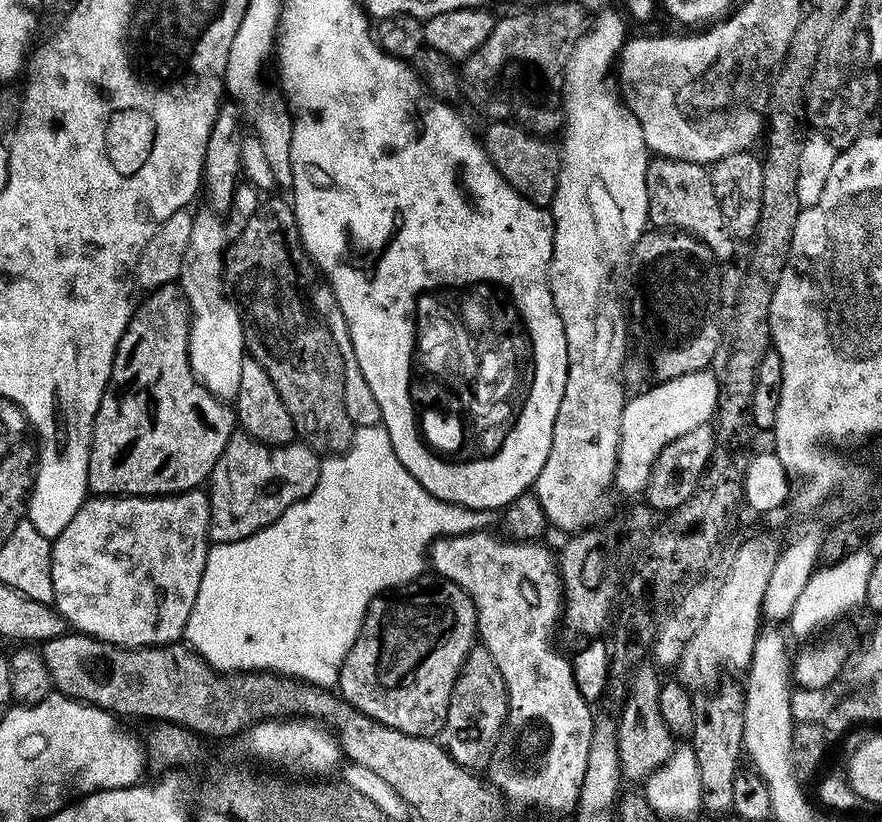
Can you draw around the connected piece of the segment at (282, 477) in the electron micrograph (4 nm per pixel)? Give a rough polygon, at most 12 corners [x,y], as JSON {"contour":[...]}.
{"contour":[[237,430],[208,479],[213,537],[272,524],[316,488],[319,455]]}

